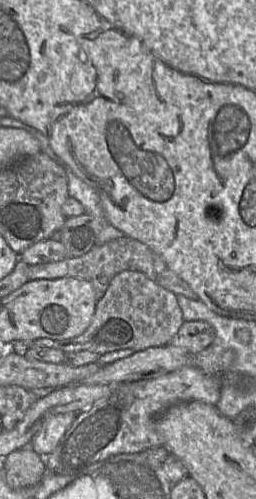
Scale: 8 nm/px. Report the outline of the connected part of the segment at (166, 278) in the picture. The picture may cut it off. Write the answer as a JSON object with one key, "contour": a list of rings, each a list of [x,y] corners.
{"contour":[[[127,236],[95,245],[90,251],[79,257],[67,257],[60,261],[29,265],[28,275],[29,280],[62,277],[76,277],[87,280],[93,285],[96,298],[99,300],[104,296],[111,280],[122,271],[142,272],[147,278],[175,295],[199,299],[189,284],[167,267],[159,254],[141,241]]]}

